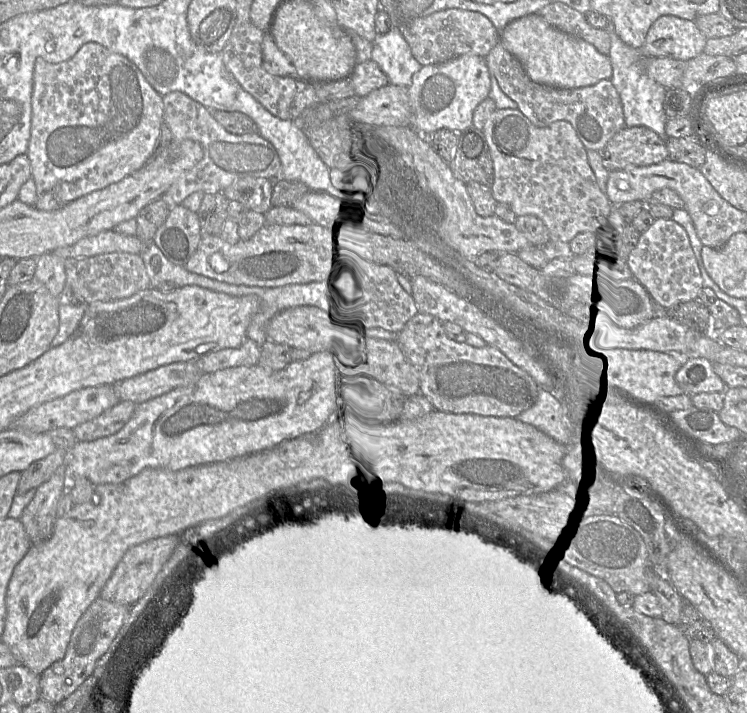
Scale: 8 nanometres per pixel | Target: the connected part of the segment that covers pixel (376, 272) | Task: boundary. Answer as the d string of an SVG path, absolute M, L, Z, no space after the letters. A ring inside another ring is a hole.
M355 257L333 282L334 303L338 310L363 324L379 324L396 335L418 313L416 303L397 280L396 271L372 258Z

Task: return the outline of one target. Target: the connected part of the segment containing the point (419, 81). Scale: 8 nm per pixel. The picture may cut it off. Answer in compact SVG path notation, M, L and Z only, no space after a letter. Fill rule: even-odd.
M464 54L440 64L422 66L414 74L409 87L411 104L411 126L421 134L439 129L456 132L473 126L476 107L491 91L491 74L486 58L475 54Z

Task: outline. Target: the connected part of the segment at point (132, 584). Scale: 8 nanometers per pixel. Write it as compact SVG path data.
M172 534L147 540L129 548L101 589L99 597L127 605L132 605L137 602L152 585L159 571L169 560L179 542L180 535Z

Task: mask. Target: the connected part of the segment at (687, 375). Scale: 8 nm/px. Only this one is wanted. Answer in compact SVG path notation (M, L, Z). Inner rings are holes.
M697 356L681 357L681 366L675 380L683 394L693 395L702 392L723 393L725 383L715 373L712 362Z

